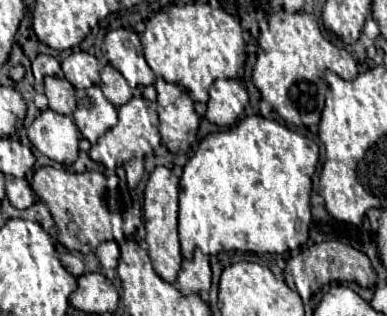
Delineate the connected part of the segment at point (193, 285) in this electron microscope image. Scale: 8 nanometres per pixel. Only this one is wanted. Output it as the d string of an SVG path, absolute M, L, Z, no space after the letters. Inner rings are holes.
M196 248L192 260L182 262L182 270L178 274L178 288L184 296L210 290L210 261L199 248Z

